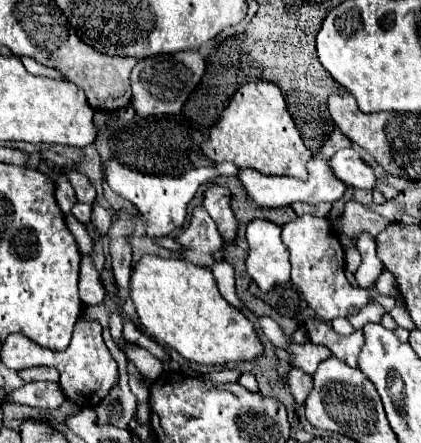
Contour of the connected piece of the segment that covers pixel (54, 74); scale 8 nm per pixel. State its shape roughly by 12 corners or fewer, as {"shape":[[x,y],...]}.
{"shape":[[31,57],[20,58],[35,76],[67,80],[58,70],[48,68]]}

